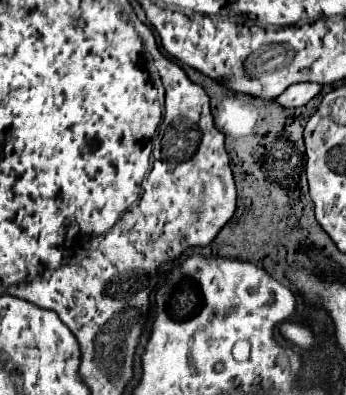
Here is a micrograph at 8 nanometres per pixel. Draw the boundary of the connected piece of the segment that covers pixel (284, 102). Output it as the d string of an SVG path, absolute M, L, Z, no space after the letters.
M293 84L281 96L277 96L275 102L283 108L297 108L307 104L319 92L321 92L321 84Z

